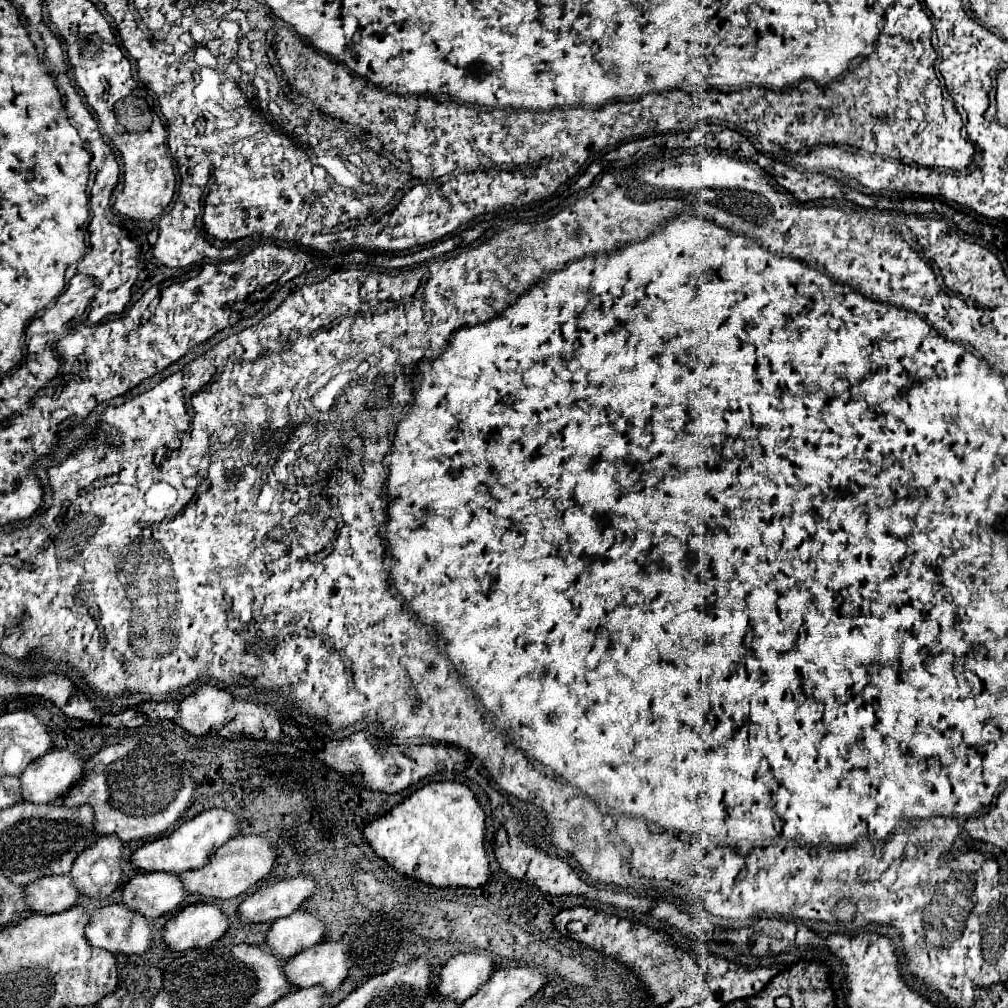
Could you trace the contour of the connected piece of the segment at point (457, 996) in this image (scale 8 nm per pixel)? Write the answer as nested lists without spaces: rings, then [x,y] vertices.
[[[471,950],[453,956],[439,974],[439,998],[465,1002],[493,974],[493,958],[487,950]]]

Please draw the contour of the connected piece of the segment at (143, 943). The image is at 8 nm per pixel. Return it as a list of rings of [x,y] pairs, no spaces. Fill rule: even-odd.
[[[111,904],[111,906],[97,910],[85,932],[87,932],[85,936],[91,946],[105,948],[105,950],[117,952],[117,954],[145,954],[153,946],[151,922],[147,918],[143,918],[139,912],[127,910],[125,904]]]

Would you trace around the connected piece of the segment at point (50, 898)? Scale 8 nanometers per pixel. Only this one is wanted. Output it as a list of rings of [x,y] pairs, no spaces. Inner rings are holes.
[[[45,876],[25,886],[27,904],[33,912],[55,914],[69,910],[81,896],[79,888],[71,882],[71,876]]]

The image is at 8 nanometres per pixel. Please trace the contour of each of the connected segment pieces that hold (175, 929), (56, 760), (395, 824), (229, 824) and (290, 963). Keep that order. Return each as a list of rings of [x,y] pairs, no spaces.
[[[213,902],[181,908],[163,928],[163,942],[177,952],[207,948],[231,928],[231,918]]]
[[[51,750],[31,762],[21,774],[23,800],[35,804],[57,802],[83,776],[83,758],[69,750]]]
[[[429,782],[417,792],[407,796],[397,808],[389,814],[373,820],[365,830],[363,838],[369,840],[377,856],[383,856],[395,870],[417,878],[433,886],[467,886],[477,888],[489,880],[491,864],[485,850],[485,812],[477,796],[461,782]]]
[[[211,808],[201,814],[197,814],[193,820],[183,822],[177,830],[173,830],[169,836],[157,838],[153,842],[147,842],[141,846],[133,856],[131,862],[145,870],[145,872],[173,872],[181,874],[185,870],[195,870],[203,864],[207,864],[209,856],[221,848],[229,838],[239,834],[239,820],[235,818],[233,812],[227,808]]]
[[[323,942],[287,960],[285,972],[297,988],[319,984],[329,992],[347,978],[349,966],[349,954],[339,942]]]

